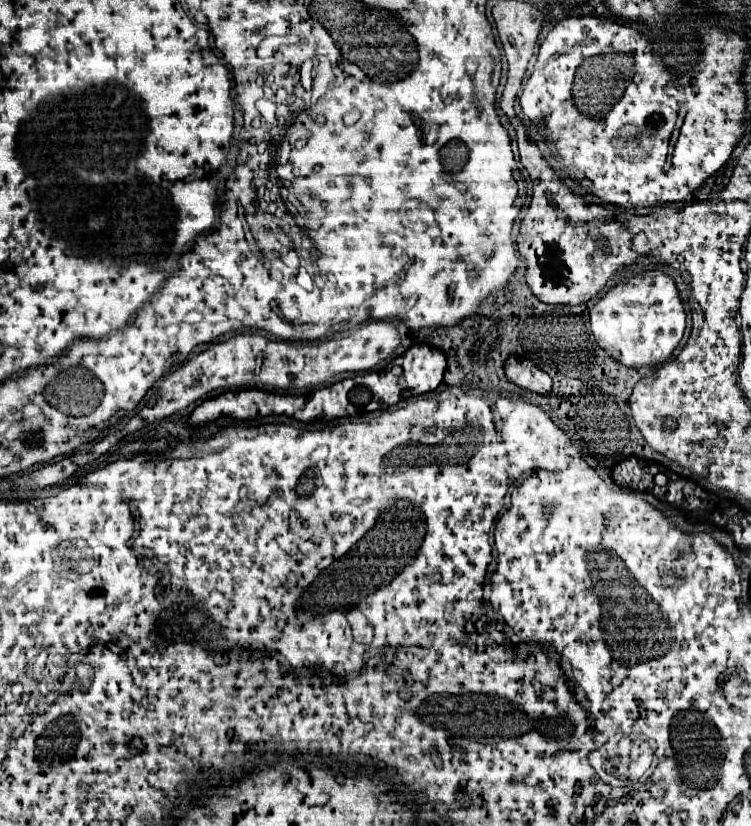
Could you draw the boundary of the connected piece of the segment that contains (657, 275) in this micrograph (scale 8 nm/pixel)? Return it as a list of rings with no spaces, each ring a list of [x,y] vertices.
[[[649,270],[625,284],[617,284],[589,310],[589,316],[599,348],[613,360],[635,370],[665,364],[679,346],[685,330],[685,308],[675,282],[659,270]]]

